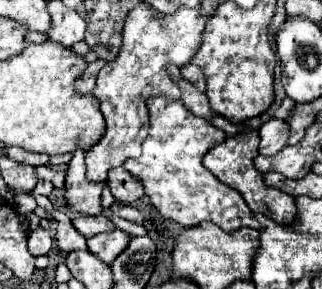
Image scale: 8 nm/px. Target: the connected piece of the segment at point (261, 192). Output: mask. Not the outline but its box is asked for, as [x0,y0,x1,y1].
[203,130,297,224]

